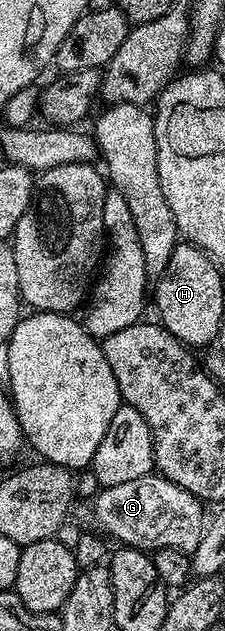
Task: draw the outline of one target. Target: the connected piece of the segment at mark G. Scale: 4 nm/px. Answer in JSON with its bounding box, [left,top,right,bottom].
[94,472,206,555]

